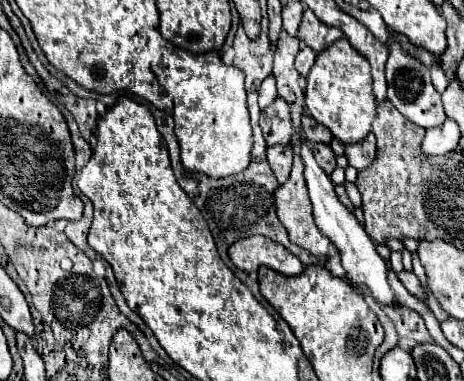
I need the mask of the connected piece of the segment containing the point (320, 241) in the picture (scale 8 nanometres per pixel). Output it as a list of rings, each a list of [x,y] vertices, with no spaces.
[[[299,157],[293,159],[291,177],[285,185],[279,185],[275,195],[277,217],[289,233],[291,243],[303,247],[311,255],[329,257],[331,241],[315,229],[311,201],[307,197],[307,187],[303,185],[303,163]]]

